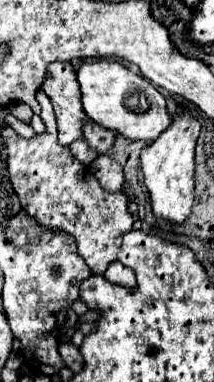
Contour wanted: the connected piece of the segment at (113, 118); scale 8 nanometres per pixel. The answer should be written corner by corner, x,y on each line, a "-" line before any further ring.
87,61
77,71
77,79
81,85
81,103
85,113
95,123
113,129
117,135
151,143
171,125
171,117
165,109
165,97
145,77
133,73
119,61

